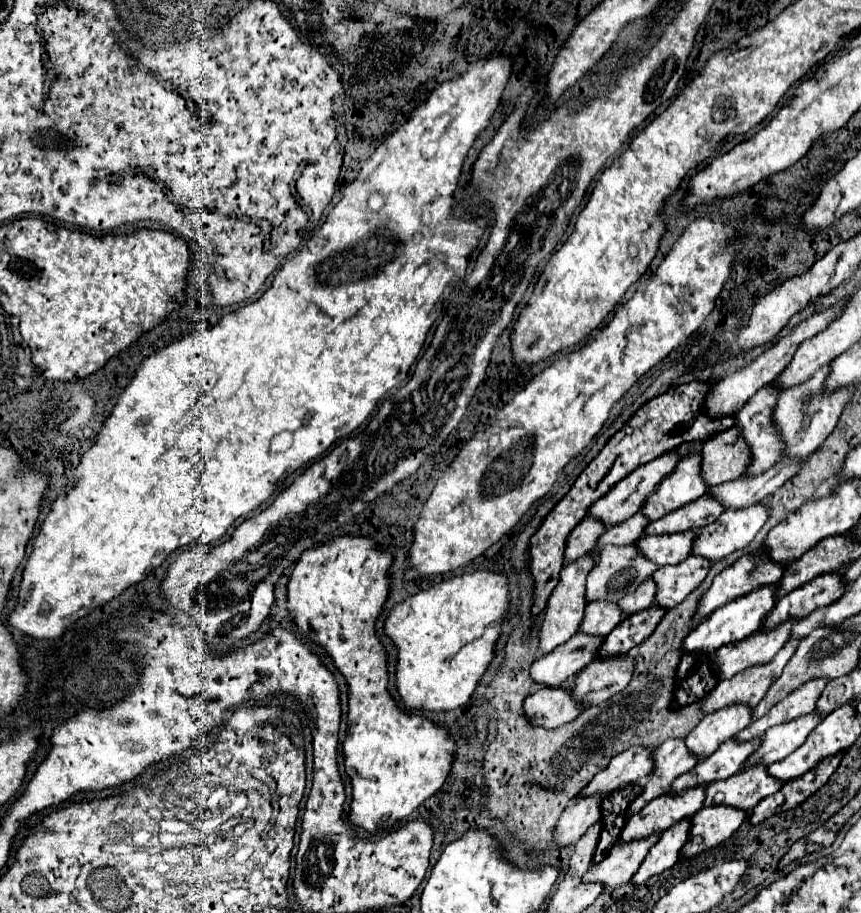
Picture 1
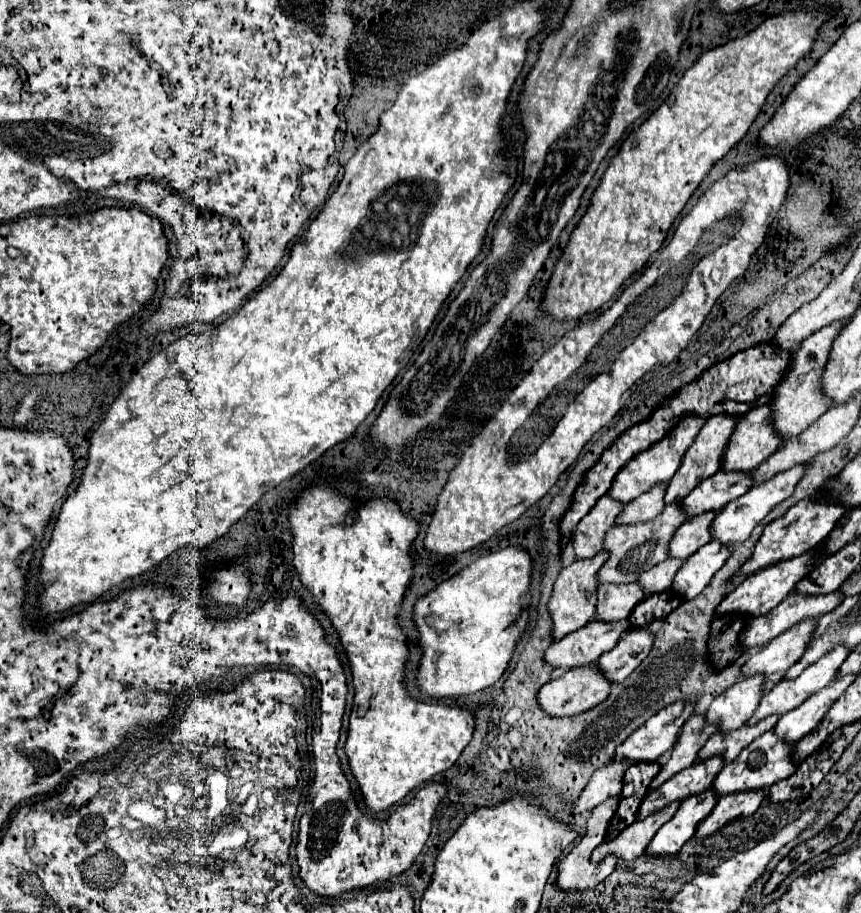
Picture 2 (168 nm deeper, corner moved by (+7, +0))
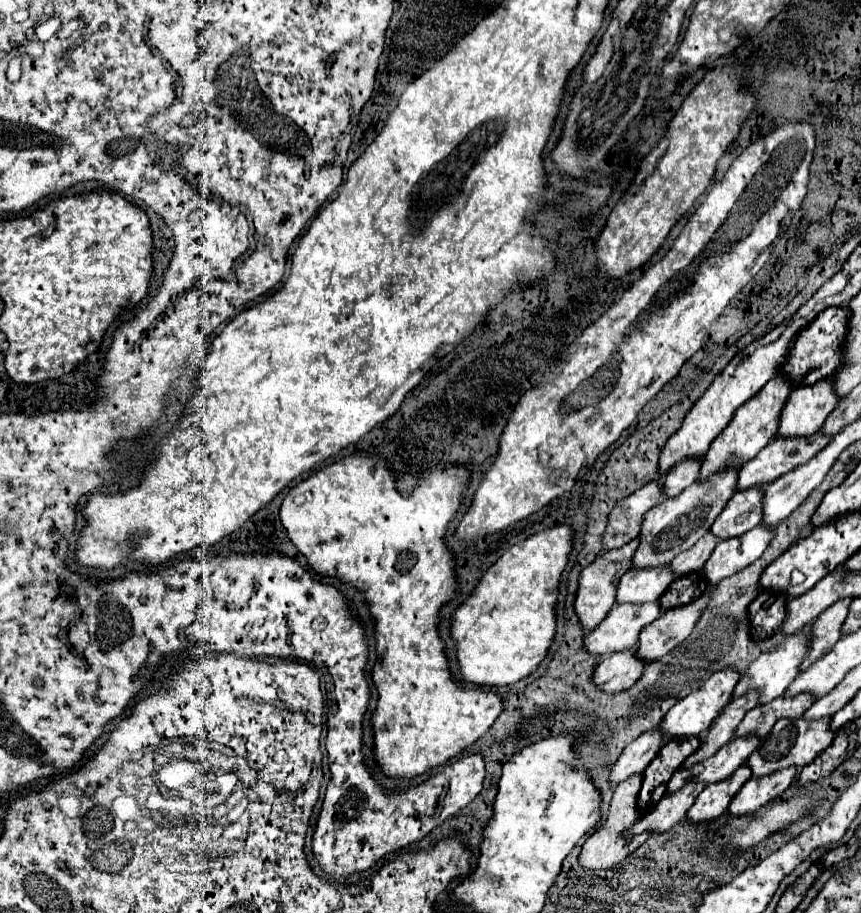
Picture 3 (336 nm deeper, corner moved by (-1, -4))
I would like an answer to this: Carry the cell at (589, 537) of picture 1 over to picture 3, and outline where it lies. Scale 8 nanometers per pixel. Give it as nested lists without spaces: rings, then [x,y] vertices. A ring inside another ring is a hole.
[[[652,481],[632,495],[624,497],[614,505],[608,515],[606,533],[602,535],[602,545],[606,551],[618,549],[628,541],[636,539],[640,533],[640,523],[648,509],[662,501],[662,481]]]

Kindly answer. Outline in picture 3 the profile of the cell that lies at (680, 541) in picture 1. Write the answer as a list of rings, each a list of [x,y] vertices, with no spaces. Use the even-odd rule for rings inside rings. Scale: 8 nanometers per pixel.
[[[762,487],[746,489],[736,493],[724,507],[724,511],[716,517],[710,533],[724,541],[730,537],[738,537],[750,529],[754,529],[762,521]]]

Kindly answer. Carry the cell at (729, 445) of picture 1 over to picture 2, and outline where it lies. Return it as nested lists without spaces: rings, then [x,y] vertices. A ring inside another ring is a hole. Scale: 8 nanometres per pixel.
[[[770,405],[750,409],[740,417],[724,455],[724,471],[750,471],[782,445],[780,433],[770,421]]]

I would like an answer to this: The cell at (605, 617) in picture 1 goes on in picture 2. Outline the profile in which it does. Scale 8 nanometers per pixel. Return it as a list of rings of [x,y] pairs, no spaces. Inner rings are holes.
[[[604,583],[598,587],[598,605],[596,617],[604,621],[620,621],[630,617],[632,609],[646,597],[644,589],[638,583]]]

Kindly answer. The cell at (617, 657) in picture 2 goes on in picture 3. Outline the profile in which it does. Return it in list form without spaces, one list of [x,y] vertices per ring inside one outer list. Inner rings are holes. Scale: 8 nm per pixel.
[[[706,591],[690,605],[664,611],[660,619],[646,625],[646,629],[642,629],[638,637],[636,657],[642,657],[642,661],[646,661],[648,665],[664,657],[678,643],[682,643],[692,633],[702,609],[706,609],[708,605],[708,599],[710,599],[710,591]]]

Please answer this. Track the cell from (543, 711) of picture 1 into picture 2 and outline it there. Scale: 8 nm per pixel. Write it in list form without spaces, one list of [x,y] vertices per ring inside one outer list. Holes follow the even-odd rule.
[[[582,665],[582,667],[574,667],[570,671],[566,671],[562,677],[546,683],[540,693],[538,693],[538,703],[542,705],[542,709],[550,715],[578,715],[588,711],[590,707],[596,707],[598,703],[602,703],[608,695],[610,695],[610,681],[606,679],[604,671],[596,665]]]

